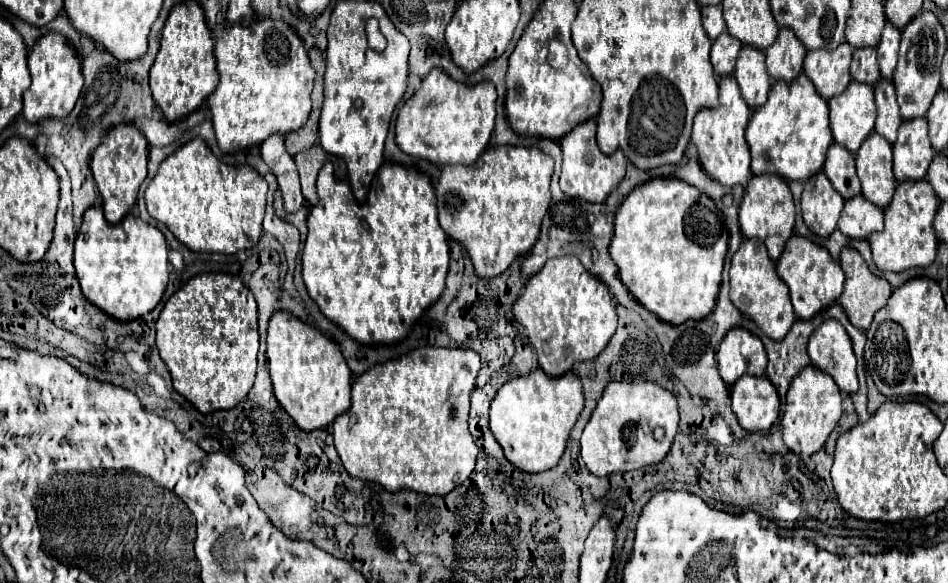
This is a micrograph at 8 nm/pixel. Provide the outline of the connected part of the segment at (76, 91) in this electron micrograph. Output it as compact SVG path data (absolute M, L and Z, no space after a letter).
M48 33L40 37L34 45L34 49L28 55L28 71L32 77L32 83L28 91L24 91L24 117L30 123L42 121L42 119L66 119L70 111L74 109L74 103L82 91L84 79L80 71L80 59L70 45L68 39L60 33Z

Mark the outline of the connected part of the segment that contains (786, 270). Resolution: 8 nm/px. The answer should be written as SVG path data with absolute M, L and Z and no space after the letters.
M792 235L788 239L782 257L776 261L776 271L778 271L778 277L790 289L790 299L792 299L798 319L810 319L818 311L834 305L844 289L842 267L828 255L828 251L824 251L824 247L800 235Z

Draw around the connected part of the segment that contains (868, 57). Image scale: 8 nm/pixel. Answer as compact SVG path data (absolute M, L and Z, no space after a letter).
M870 47L854 49L852 63L850 63L850 75L852 75L852 79L856 79L860 83L874 85L880 79L876 49L870 49Z

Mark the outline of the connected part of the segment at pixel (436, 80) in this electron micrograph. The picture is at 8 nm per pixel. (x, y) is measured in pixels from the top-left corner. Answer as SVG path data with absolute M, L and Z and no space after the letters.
M432 69L420 89L402 105L396 119L396 145L410 157L426 159L438 167L448 163L474 163L490 143L496 117L496 89L490 81L472 87L448 79Z

